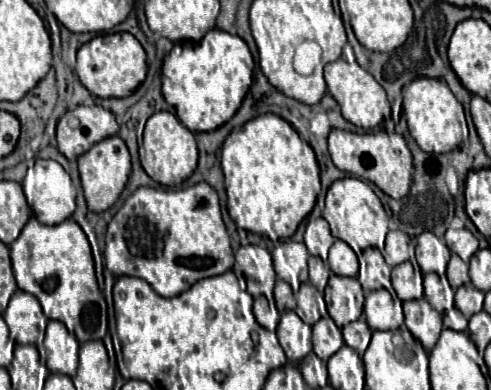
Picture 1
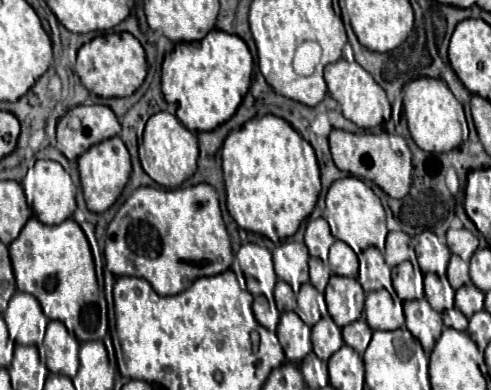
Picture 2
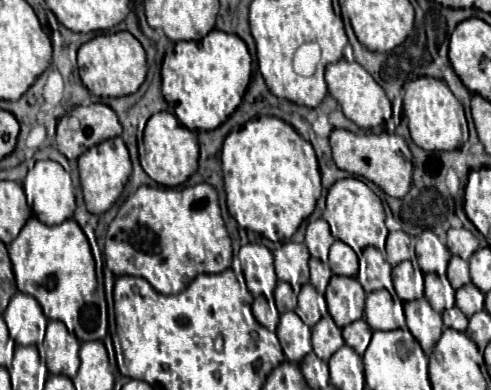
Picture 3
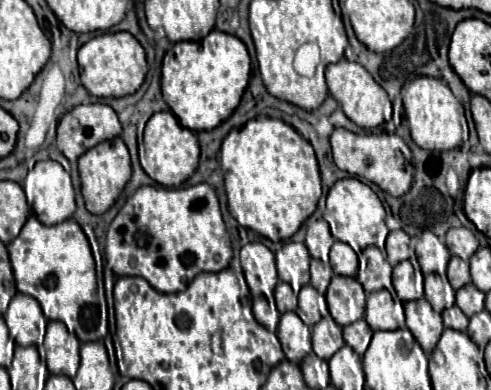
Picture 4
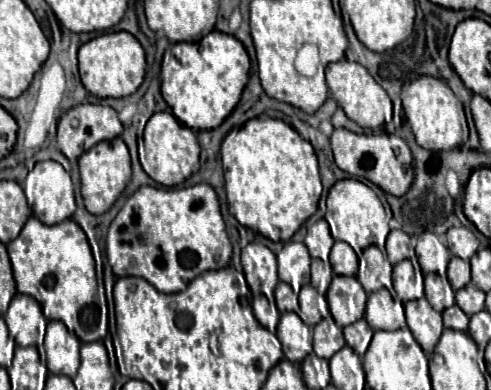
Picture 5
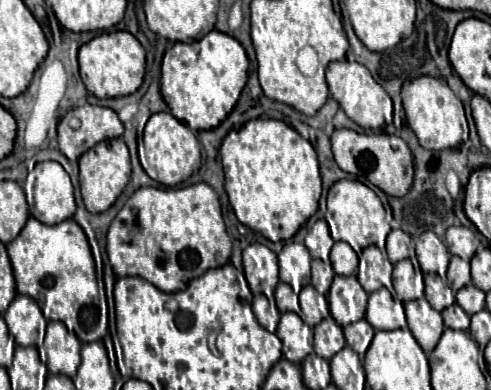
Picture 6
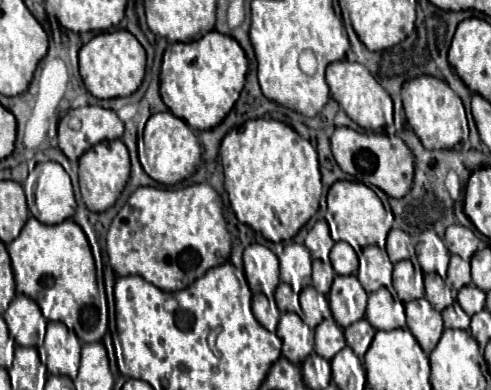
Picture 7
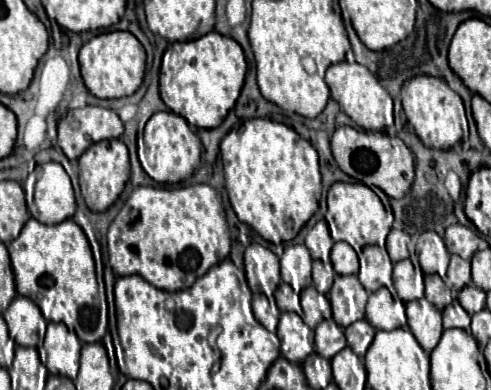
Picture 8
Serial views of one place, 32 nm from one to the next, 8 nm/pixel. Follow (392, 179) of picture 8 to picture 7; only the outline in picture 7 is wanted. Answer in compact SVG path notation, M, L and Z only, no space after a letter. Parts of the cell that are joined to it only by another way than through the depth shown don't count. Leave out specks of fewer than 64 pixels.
M342 126L334 130L330 142L338 166L358 182L366 186L378 186L392 198L402 198L410 190L414 178L414 156L402 138L388 136L383 132L356 132Z

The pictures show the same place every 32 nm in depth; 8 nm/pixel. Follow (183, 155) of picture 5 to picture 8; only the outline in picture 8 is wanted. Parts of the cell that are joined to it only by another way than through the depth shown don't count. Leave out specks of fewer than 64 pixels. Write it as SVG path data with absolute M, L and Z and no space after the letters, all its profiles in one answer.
M156 112L144 128L144 146L138 149L138 159L144 172L162 184L178 184L192 176L202 154L202 144L196 131L174 112Z

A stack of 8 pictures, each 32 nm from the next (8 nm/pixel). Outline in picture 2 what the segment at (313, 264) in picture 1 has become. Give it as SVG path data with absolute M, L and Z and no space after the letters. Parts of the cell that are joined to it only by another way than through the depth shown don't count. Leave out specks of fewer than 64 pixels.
M310 260L310 284L318 290L324 292L328 280L330 280L330 268L326 264L320 264L320 260Z

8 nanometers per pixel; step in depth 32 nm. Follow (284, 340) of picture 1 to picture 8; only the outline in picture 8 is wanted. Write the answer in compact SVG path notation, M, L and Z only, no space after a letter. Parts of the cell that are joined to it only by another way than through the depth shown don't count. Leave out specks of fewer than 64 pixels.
M284 312L278 322L280 352L294 364L302 364L314 350L314 330L304 324L296 312Z

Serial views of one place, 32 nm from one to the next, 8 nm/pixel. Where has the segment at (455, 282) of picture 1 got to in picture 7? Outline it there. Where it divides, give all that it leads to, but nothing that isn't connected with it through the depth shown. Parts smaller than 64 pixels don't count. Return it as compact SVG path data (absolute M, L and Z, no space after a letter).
M452 256L450 258L450 266L448 266L448 278L446 278L448 286L452 288L452 292L456 294L462 286L470 284L470 262L462 260L460 256Z

